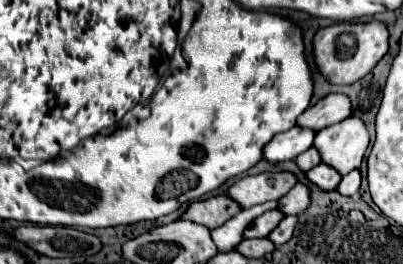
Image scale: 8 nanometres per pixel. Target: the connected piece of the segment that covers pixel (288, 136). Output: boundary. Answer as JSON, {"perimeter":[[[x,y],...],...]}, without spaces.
{"perimeter":[[[295,125],[293,129],[279,133],[277,137],[273,137],[273,141],[269,141],[269,145],[265,145],[263,159],[269,161],[269,163],[291,161],[299,153],[307,151],[313,145],[313,137],[315,137],[313,131],[301,129],[301,127]]]}

